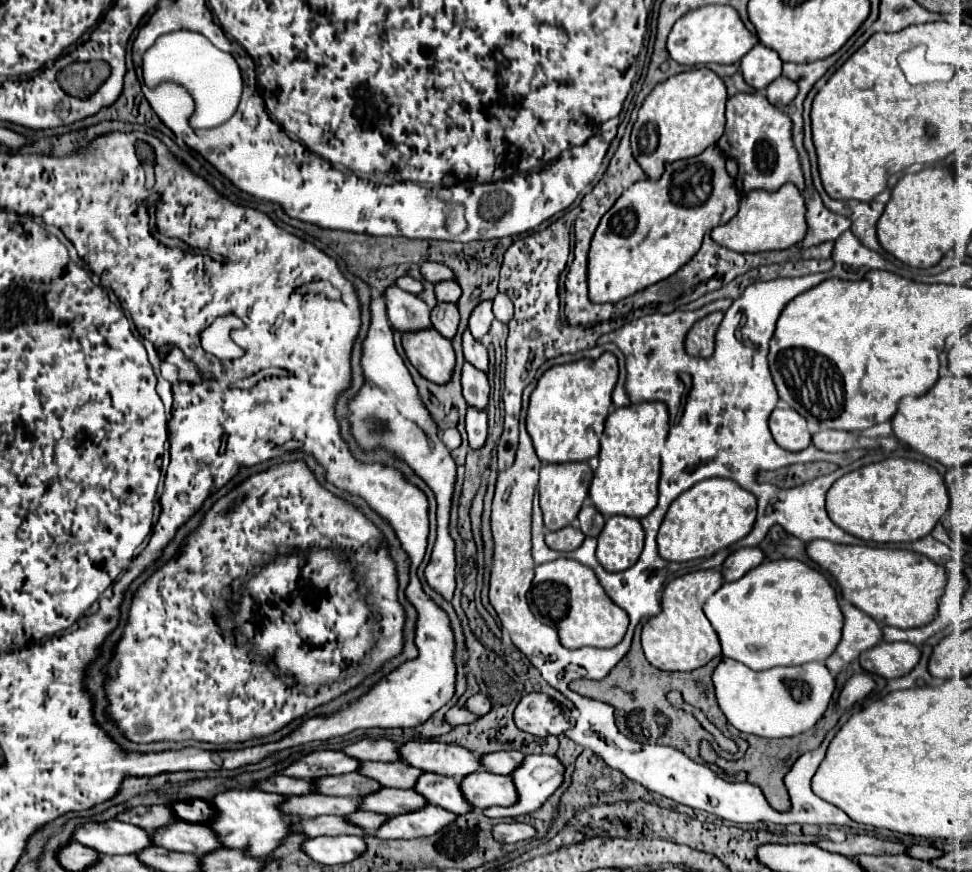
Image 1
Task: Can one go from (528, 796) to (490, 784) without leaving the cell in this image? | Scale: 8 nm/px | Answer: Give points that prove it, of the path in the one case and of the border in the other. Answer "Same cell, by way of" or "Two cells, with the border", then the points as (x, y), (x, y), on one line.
Two cells, with the border (482, 810), (488, 809), (492, 806), (508, 807), (514, 805), (517, 802), (518, 791), (515, 789), (514, 783), (512, 782), (510, 775)

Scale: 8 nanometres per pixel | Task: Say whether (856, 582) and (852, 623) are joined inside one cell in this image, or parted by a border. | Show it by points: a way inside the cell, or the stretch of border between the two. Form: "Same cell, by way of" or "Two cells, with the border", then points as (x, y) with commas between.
Two cells, with the border (843, 598), (850, 601), (859, 611), (864, 611), (871, 619), (874, 619), (882, 626)

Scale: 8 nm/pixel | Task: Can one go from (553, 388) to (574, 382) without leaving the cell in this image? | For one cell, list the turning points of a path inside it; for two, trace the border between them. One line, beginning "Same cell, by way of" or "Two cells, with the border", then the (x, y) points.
Same cell, by way of (564, 393)

